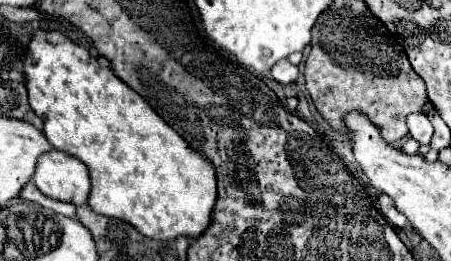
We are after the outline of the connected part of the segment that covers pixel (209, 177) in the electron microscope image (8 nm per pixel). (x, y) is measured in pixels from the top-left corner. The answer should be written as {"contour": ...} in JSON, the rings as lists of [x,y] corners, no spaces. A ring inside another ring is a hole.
{"contour":[[[37,29],[27,45],[23,73],[29,91],[29,105],[43,119],[47,141],[55,149],[65,151],[87,165],[91,177],[87,203],[95,213],[123,219],[151,239],[175,239],[179,235],[197,237],[207,229],[217,195],[213,165],[193,151],[143,97],[127,87],[111,69],[101,67],[87,47],[71,41],[61,31]]]}

